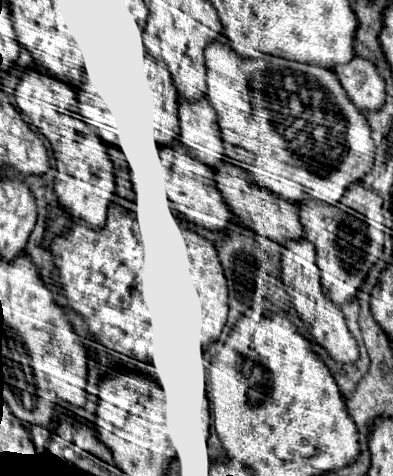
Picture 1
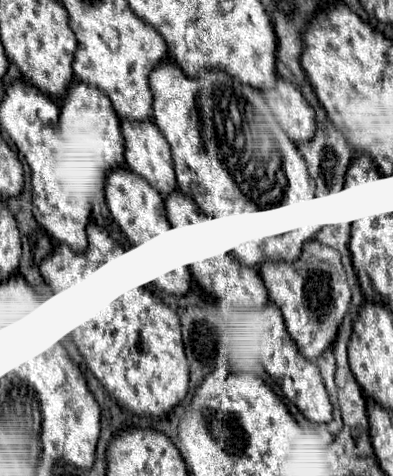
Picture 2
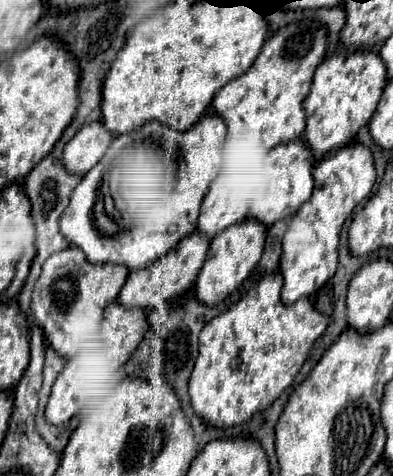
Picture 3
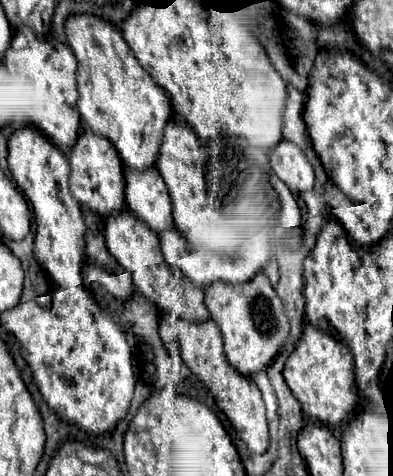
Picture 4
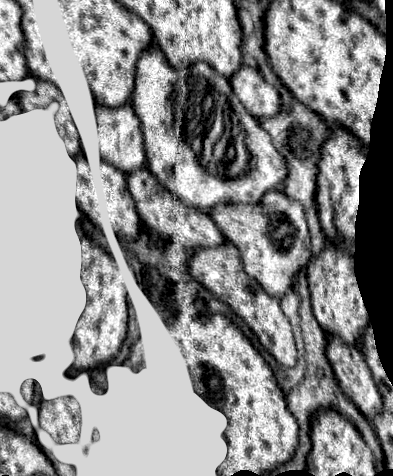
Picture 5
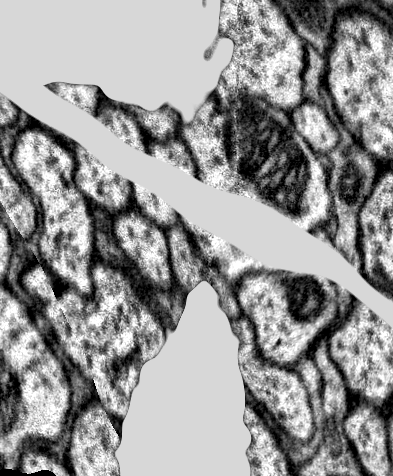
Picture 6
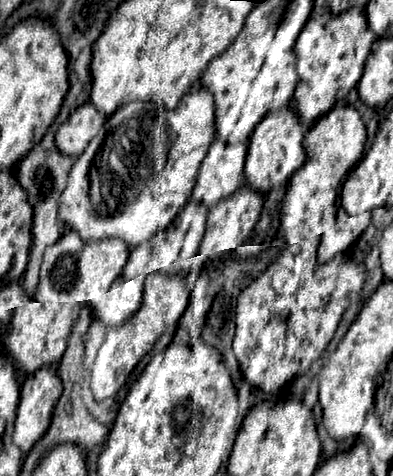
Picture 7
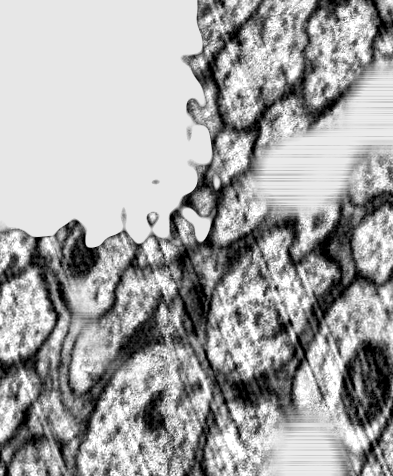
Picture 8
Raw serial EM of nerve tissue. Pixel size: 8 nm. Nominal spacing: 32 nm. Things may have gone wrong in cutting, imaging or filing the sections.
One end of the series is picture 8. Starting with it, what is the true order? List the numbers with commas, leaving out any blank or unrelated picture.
8, 4, 6, 7, 5, 3, 2, 1

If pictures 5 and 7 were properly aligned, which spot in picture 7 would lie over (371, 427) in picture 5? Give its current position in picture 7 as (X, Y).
(24, 465)

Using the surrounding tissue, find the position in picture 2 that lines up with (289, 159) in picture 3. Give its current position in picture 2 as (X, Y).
(85, 101)

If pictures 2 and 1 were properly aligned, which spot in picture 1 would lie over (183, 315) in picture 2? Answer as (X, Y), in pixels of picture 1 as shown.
(223, 247)

